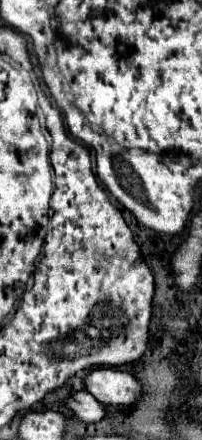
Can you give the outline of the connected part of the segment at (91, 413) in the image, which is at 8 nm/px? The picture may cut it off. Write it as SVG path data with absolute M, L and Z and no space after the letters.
M81 390L81 392L75 392L67 398L65 402L67 410L73 414L73 418L85 422L85 424L91 424L91 422L99 422L105 412L103 412L103 404L99 404L89 392Z

